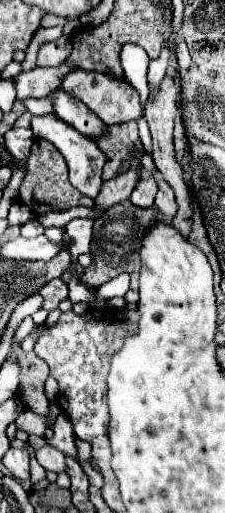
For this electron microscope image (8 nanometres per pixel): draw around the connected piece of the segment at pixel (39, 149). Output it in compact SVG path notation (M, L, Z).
M35 139L31 145L31 153L27 159L27 175L19 187L19 197L21 203L27 205L35 215L43 215L49 211L65 211L71 207L89 207L93 205L93 199L81 195L75 187L71 187L69 177L67 177L67 163L59 149L51 145L45 139Z

